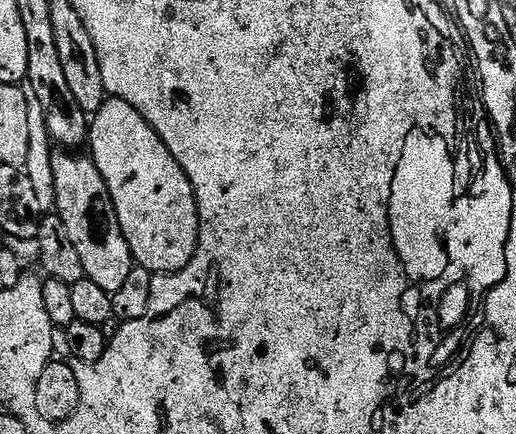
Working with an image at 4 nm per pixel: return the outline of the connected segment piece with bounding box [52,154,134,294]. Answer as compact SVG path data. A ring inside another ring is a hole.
M56 154L53 155L52 165L56 191L54 208L70 233L70 242L74 242L78 258L82 258L84 275L96 282L102 290L115 294L122 290L122 286L126 286L126 278L130 278L134 261L130 246L122 234L110 190L93 161L83 163L77 155L68 162Z

